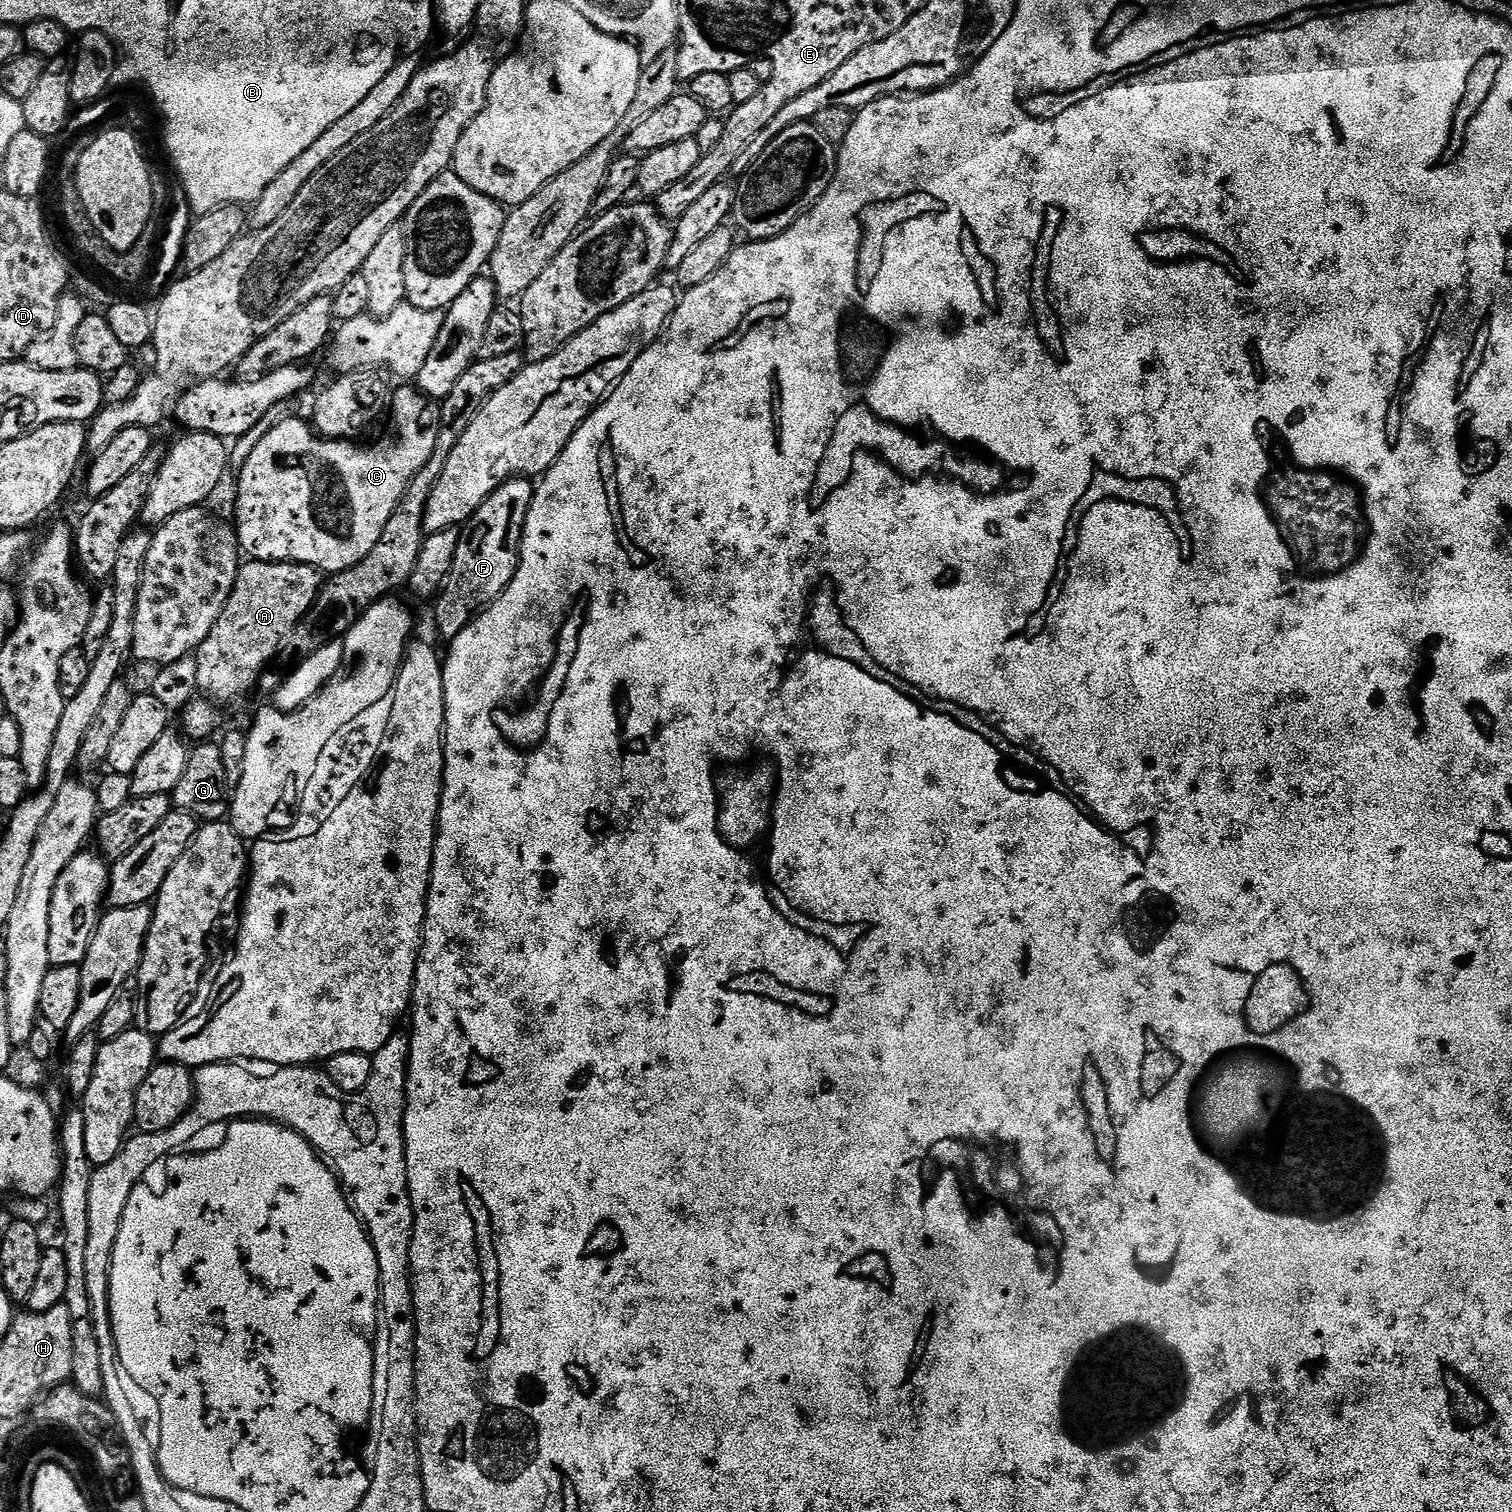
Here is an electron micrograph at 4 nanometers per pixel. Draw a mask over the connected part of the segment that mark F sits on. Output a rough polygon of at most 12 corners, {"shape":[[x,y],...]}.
{"shape":[[534,484],[463,525],[436,628],[450,642],[510,586]]}

